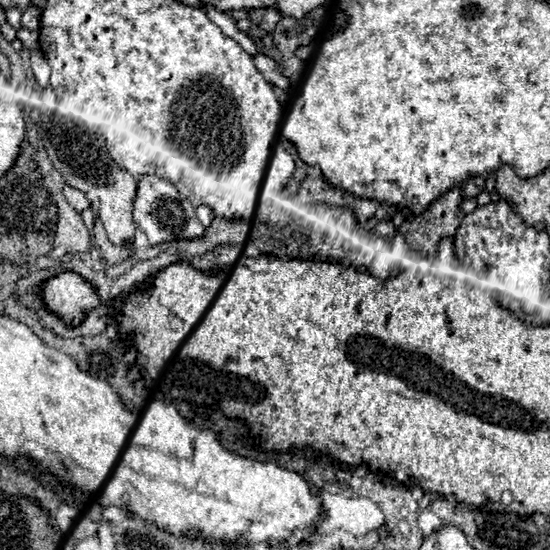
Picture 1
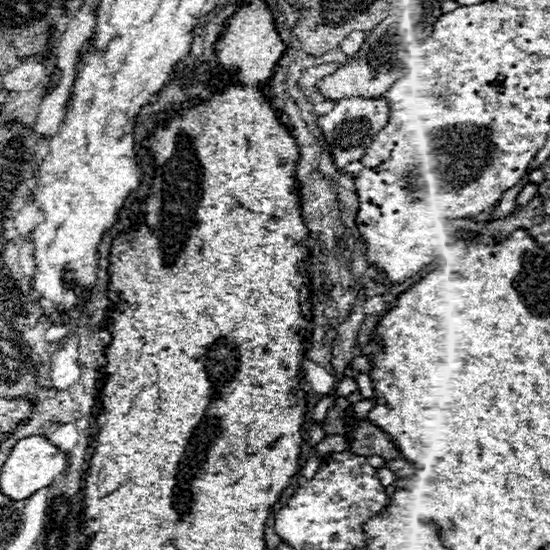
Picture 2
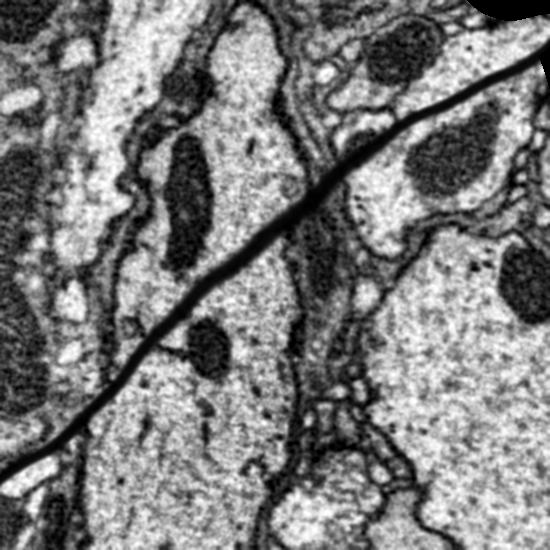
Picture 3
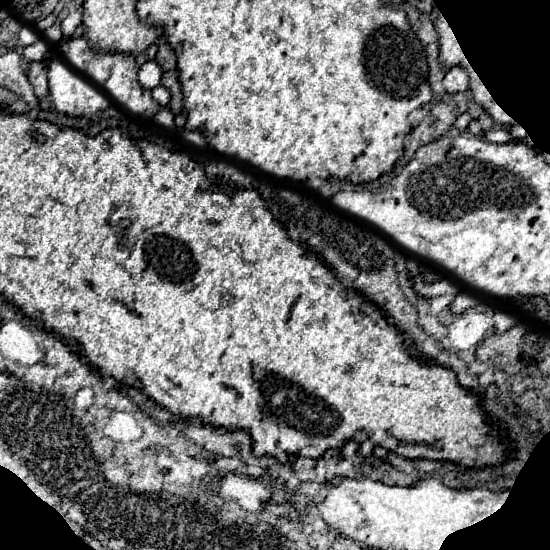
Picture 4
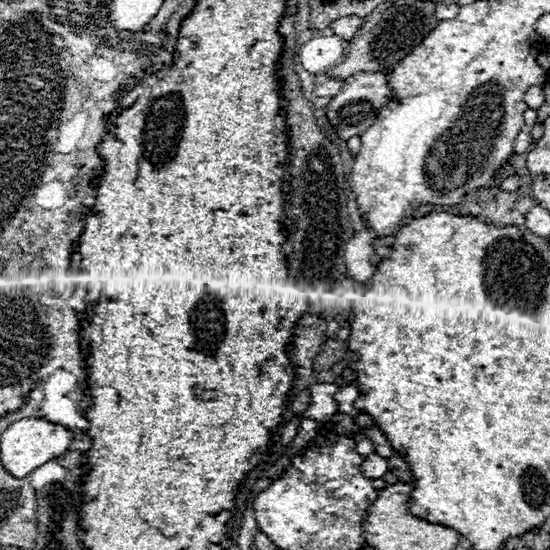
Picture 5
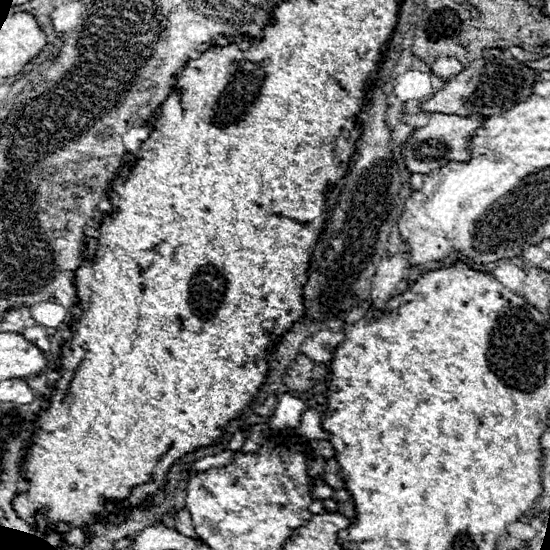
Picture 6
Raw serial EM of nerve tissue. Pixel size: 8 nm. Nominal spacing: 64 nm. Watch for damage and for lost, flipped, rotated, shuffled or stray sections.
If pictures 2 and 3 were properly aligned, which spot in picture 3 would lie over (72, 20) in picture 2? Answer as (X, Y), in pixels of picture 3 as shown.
(68, 39)

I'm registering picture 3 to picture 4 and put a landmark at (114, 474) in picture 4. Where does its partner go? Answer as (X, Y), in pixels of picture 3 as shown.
(27, 283)

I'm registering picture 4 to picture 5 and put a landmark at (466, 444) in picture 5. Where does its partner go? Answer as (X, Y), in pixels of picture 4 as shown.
(227, 12)

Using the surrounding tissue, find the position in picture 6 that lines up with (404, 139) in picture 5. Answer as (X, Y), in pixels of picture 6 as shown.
(459, 193)

